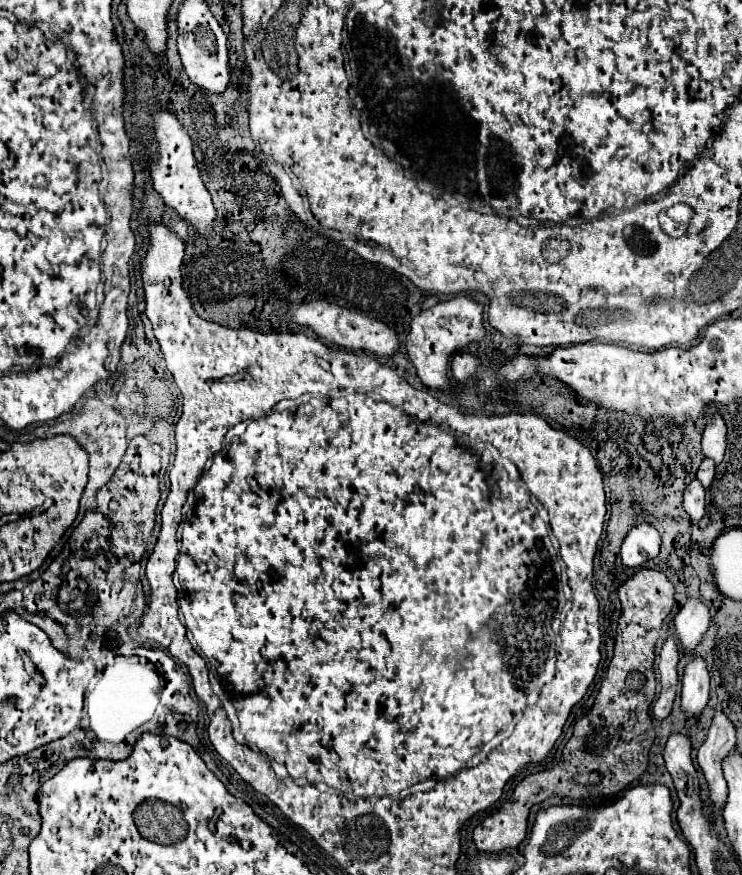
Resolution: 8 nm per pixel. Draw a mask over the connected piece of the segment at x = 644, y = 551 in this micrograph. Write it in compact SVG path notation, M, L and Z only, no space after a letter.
M640 523L632 527L620 549L622 563L630 569L642 567L648 559L654 559L658 553L660 553L660 533L650 523Z

